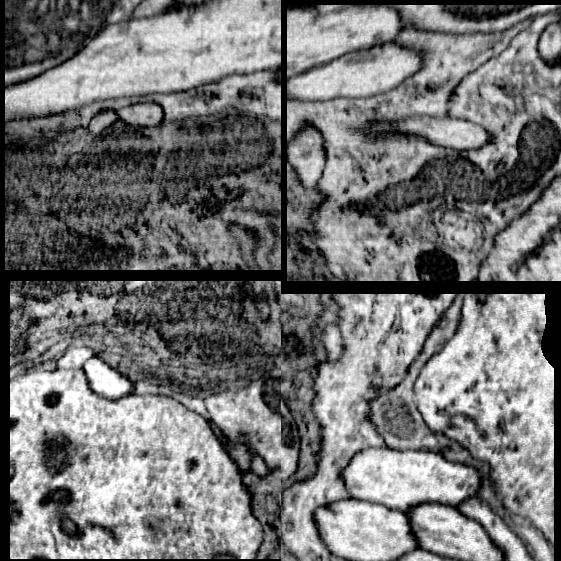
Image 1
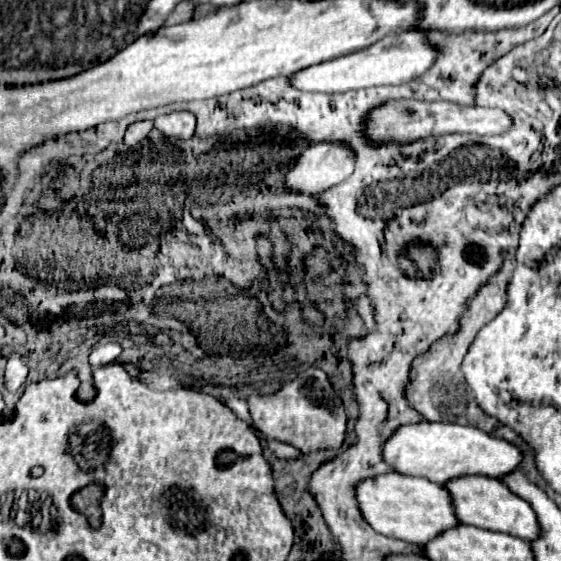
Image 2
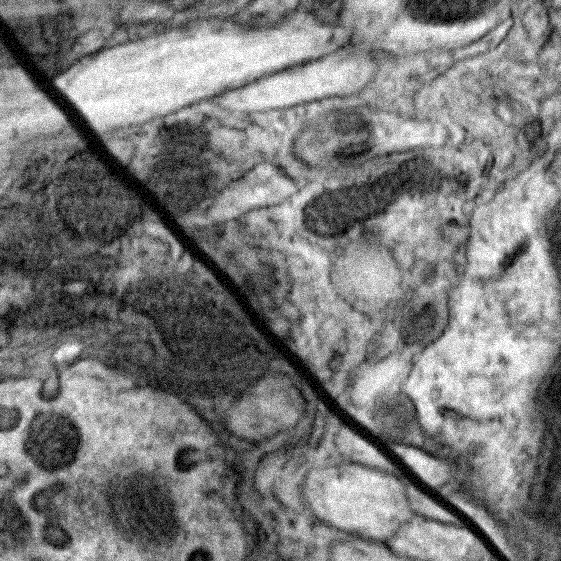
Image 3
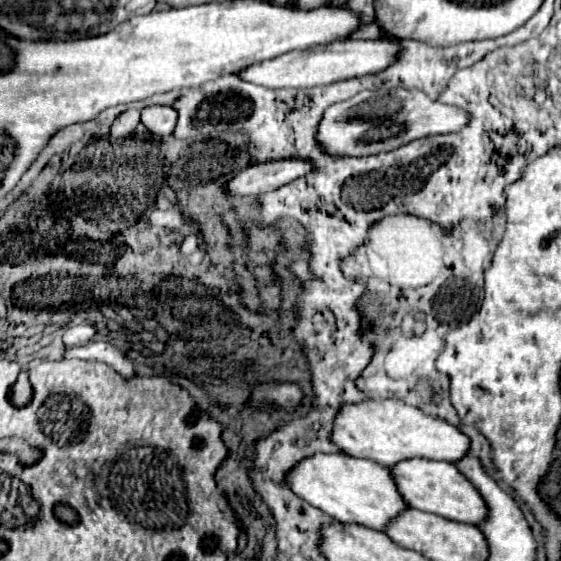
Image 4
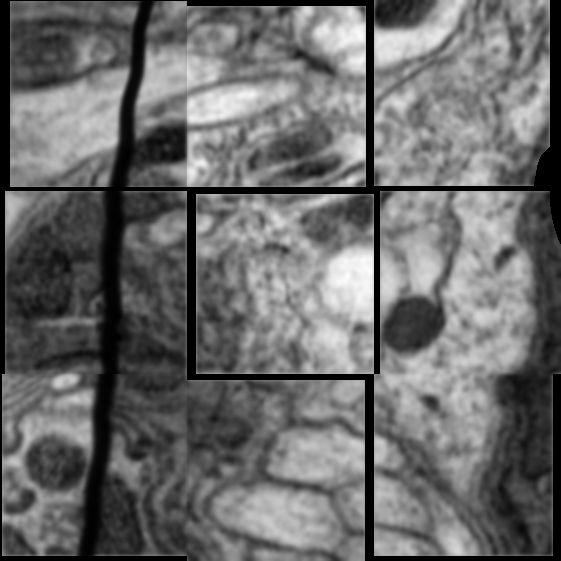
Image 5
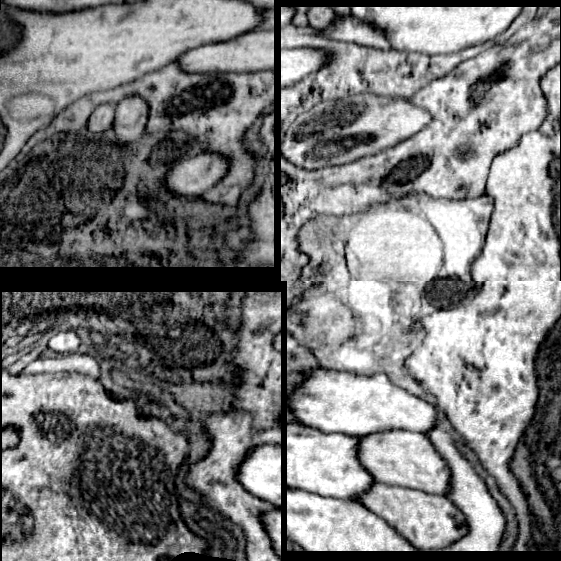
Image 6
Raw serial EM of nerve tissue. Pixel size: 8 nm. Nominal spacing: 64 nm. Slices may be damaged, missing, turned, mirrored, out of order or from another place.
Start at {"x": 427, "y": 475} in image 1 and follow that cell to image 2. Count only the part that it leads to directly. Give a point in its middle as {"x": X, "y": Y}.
{"x": 440, "y": 452}

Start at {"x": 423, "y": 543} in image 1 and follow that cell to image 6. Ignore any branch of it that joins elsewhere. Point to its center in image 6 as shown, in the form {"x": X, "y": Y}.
{"x": 406, "y": 459}

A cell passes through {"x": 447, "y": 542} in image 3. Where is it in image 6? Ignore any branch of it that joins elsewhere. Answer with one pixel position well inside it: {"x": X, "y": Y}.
{"x": 429, "y": 521}

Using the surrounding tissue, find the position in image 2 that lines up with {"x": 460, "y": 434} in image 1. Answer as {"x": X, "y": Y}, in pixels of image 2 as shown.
{"x": 511, "y": 412}

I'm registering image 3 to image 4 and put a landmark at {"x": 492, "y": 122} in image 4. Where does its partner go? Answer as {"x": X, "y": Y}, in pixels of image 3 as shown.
{"x": 452, "y": 138}

